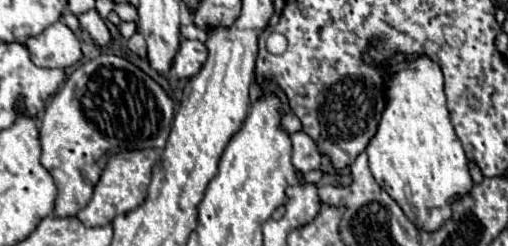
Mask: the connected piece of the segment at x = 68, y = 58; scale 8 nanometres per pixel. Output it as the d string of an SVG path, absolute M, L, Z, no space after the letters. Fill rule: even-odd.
M60 21L38 37L26 41L30 57L38 67L70 67L82 59L78 37Z

